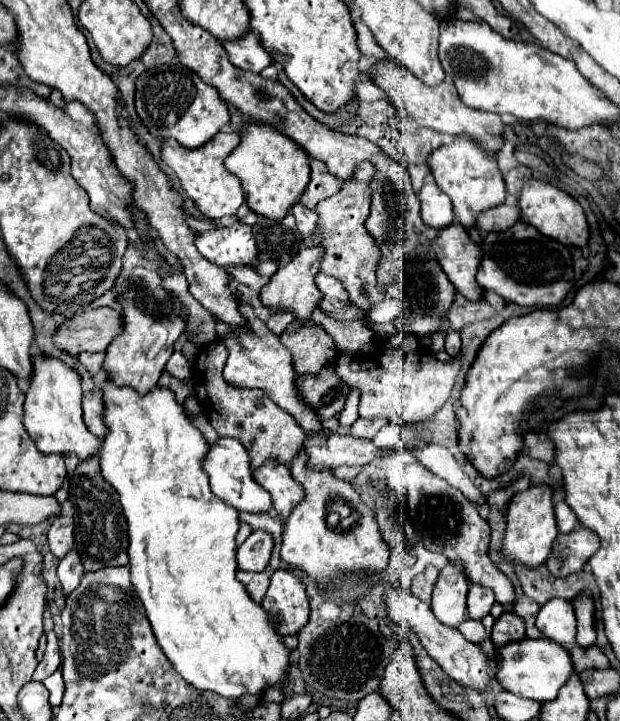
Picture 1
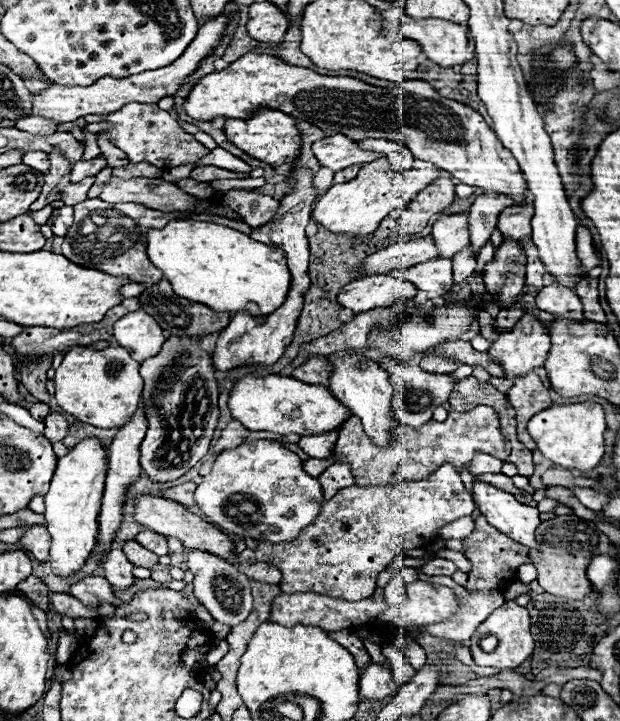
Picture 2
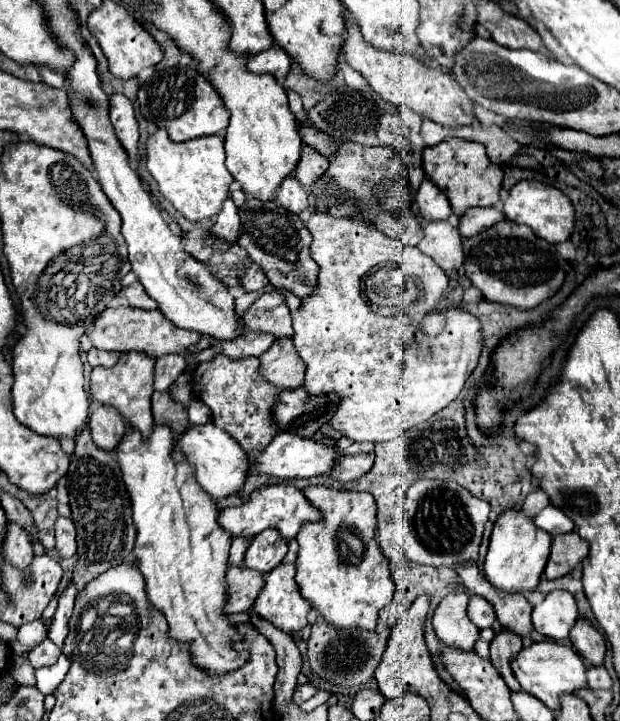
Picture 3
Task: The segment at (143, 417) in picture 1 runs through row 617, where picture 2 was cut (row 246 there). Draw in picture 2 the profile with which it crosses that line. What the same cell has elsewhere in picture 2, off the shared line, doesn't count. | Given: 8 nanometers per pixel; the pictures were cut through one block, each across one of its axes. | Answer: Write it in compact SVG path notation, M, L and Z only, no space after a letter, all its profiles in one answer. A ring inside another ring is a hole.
M192 218L172 220L162 230L148 230L146 252L176 294L204 302L218 312L248 310L252 316L268 314L282 304L290 288L286 258L276 260L276 248L222 224Z

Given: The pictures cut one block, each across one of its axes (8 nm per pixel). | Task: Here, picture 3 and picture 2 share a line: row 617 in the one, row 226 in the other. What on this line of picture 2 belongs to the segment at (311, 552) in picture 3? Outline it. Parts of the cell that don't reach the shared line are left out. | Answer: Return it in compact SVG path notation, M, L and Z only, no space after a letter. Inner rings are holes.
M386 158L368 162L360 168L360 172L354 180L344 182L344 184L334 184L328 188L326 194L322 194L318 198L318 202L312 210L312 220L336 234L370 236L392 210L406 208L422 188L426 188L432 180L440 178L440 176L450 176L450 174L424 160L414 160L414 168L408 172L390 170Z

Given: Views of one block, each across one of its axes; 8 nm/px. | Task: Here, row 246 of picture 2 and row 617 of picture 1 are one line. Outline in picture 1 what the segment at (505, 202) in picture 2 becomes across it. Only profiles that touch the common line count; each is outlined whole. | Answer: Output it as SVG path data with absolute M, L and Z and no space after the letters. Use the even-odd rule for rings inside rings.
M472 584L468 590L468 616L474 620L482 620L486 614L490 614L490 608L494 604L494 596L490 588L482 588L478 584Z

